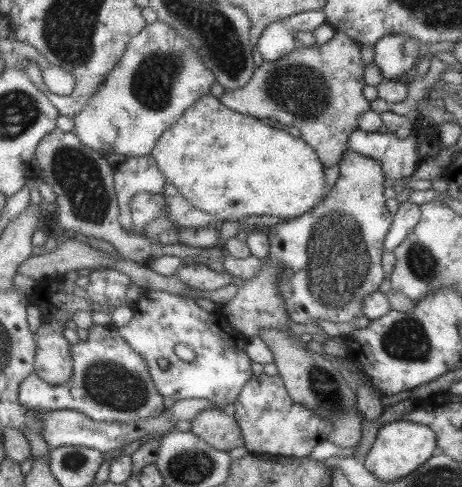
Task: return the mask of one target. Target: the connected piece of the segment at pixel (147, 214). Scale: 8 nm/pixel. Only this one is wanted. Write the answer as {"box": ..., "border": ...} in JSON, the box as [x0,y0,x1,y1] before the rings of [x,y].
{"box":[127,193,166,233],"border":[[[135,193],[133,202],[129,202],[131,230],[127,230],[127,233],[141,232],[147,223],[159,217],[165,206],[166,203],[161,195]]]}

